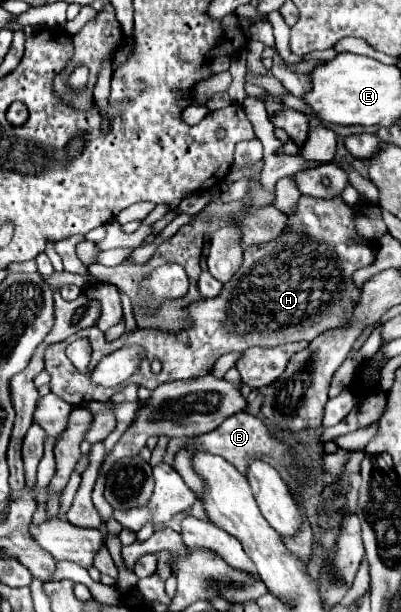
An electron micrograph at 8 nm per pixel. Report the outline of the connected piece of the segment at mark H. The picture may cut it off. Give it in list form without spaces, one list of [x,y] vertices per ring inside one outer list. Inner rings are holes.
[[[301,196],[299,206],[297,206],[297,214],[289,216],[287,222],[287,230],[283,232],[283,236],[279,236],[277,240],[265,242],[265,244],[255,244],[251,248],[245,250],[243,254],[243,264],[239,266],[237,274],[233,274],[233,278],[229,282],[223,284],[223,290],[219,296],[215,298],[201,298],[199,302],[193,302],[193,306],[189,306],[189,328],[179,330],[179,332],[167,332],[167,330],[157,330],[157,328],[135,328],[127,334],[123,334],[119,340],[115,340],[113,344],[105,342],[105,334],[101,330],[97,330],[97,326],[81,330],[79,334],[67,338],[65,342],[57,342],[53,346],[49,346],[49,350],[45,352],[45,370],[51,374],[51,392],[57,394],[61,400],[65,400],[67,404],[79,406],[79,404],[87,404],[93,400],[101,400],[107,402],[111,398],[111,394],[115,394],[117,390],[111,388],[101,388],[101,386],[93,386],[87,374],[81,374],[65,356],[65,348],[67,344],[71,344],[73,340],[87,336],[91,340],[93,346],[93,356],[91,356],[91,364],[89,368],[95,368],[97,362],[115,352],[117,348],[123,348],[127,344],[141,344],[145,346],[147,358],[141,364],[141,368],[127,380],[133,384],[143,384],[149,390],[155,390],[159,384],[163,382],[171,382],[171,380],[185,380],[185,378],[201,378],[205,374],[211,372],[215,360],[227,352],[243,352],[249,346],[277,346],[277,344],[287,344],[287,342],[299,342],[299,340],[313,340],[317,334],[321,334],[323,330],[329,328],[337,328],[343,326],[349,320],[349,314],[355,306],[355,302],[359,300],[361,290],[353,284],[353,272],[369,266],[375,260],[375,246],[365,242],[363,238],[359,238],[359,234],[355,232],[355,224],[353,224],[353,210],[351,206],[347,206],[341,198],[333,198],[333,200],[317,200],[317,198],[309,198],[309,196]],[[159,360],[163,364],[163,370],[159,374],[151,372],[151,362]]]

